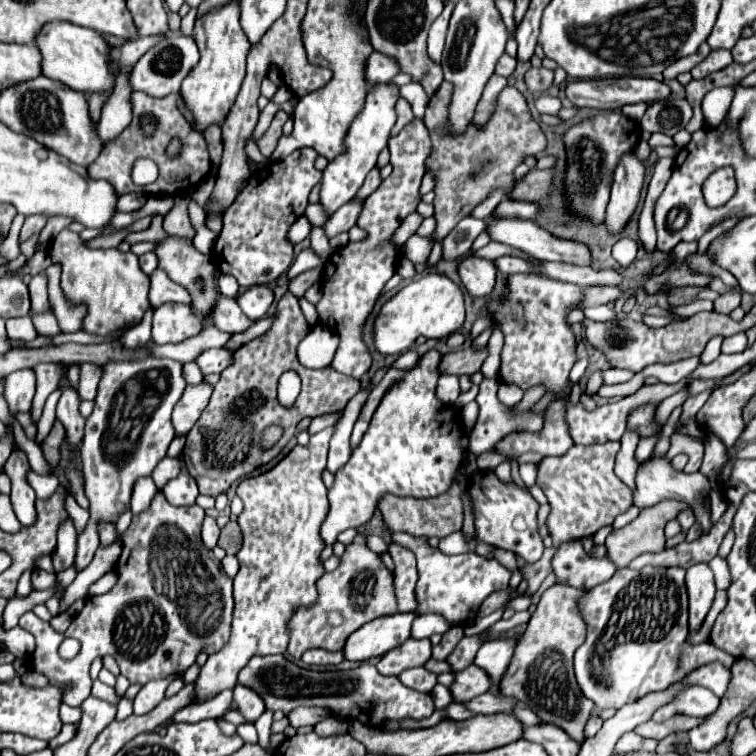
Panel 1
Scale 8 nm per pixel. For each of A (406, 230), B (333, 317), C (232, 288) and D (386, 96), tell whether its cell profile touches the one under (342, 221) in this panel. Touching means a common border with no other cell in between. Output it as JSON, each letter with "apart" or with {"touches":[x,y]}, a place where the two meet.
{"A":"apart","B":{"touches":[361,211]},"C":"apart","D":{"touches":[341,206]}}

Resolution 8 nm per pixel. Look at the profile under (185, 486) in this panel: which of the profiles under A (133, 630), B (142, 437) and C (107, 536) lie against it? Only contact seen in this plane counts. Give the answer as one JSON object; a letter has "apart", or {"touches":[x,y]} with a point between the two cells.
{"A":{"touches":[172,503]},"B":"apart","C":"apart"}

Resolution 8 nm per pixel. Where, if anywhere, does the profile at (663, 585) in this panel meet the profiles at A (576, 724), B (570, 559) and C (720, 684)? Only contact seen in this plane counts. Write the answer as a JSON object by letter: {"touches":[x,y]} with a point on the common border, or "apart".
{"A":{"touches":[575,652]},"B":{"touches":[601,583]},"C":{"touches":[705,664]}}

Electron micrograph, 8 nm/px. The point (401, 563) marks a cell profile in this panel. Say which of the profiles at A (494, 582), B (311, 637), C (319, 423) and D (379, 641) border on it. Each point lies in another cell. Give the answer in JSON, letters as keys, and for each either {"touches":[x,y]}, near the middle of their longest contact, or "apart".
{"A":{"touches":[416,570]},"B":{"touches":[394,591]},"C":"apart","D":{"touches":[405,612]}}

